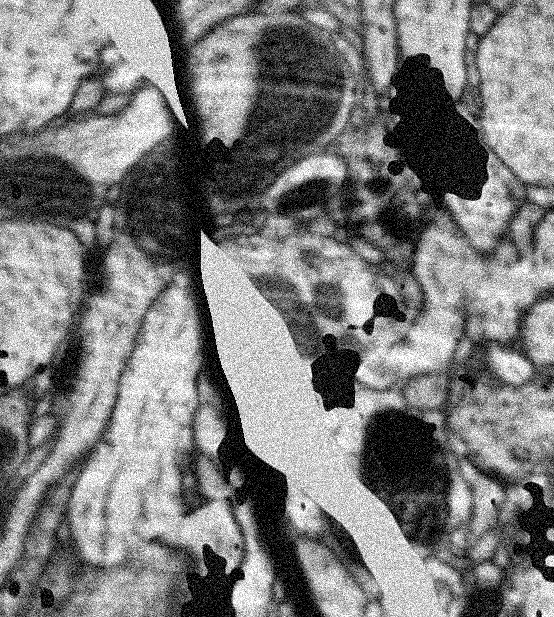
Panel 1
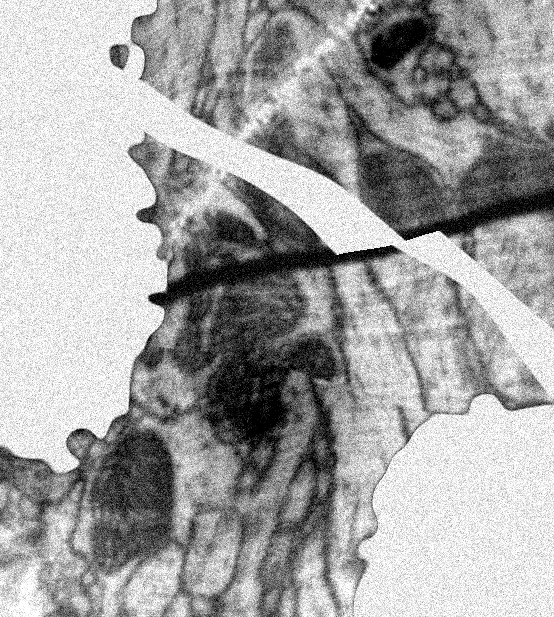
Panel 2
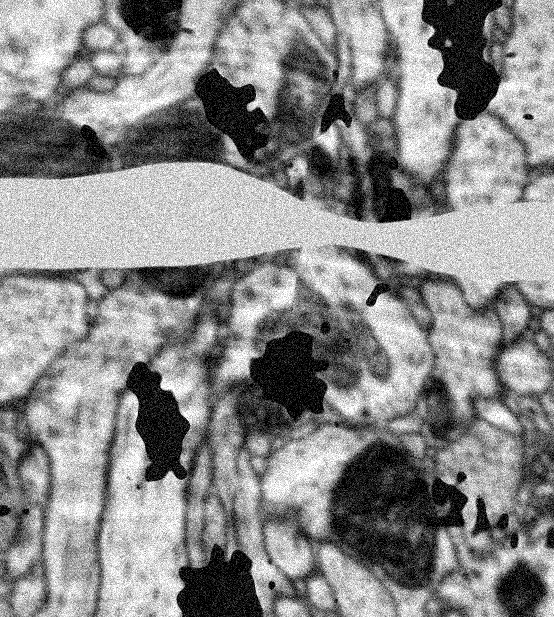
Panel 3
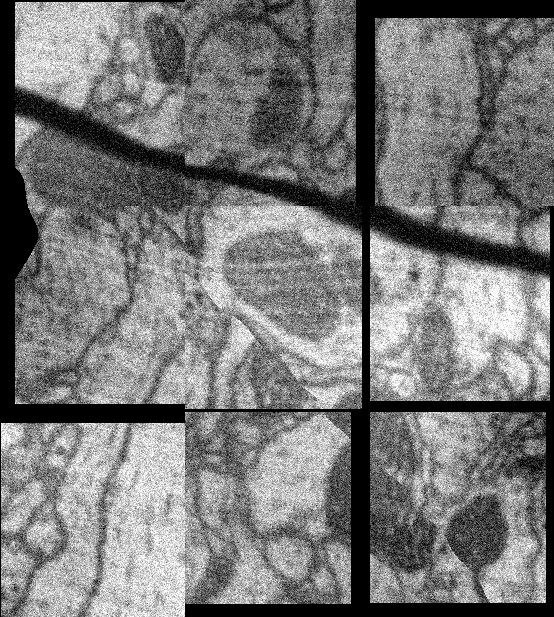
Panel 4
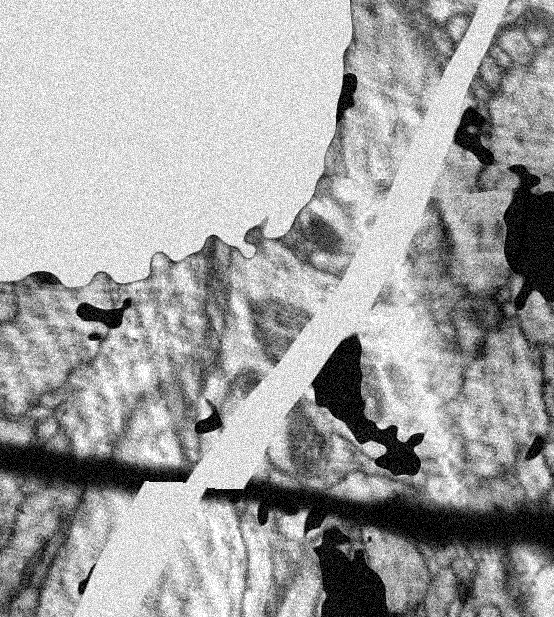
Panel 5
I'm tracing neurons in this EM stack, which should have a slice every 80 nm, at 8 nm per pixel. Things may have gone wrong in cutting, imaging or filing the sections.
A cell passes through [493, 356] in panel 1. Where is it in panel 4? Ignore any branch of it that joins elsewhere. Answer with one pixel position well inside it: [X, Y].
[514, 368]

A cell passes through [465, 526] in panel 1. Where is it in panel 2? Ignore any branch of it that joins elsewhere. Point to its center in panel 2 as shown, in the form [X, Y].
[0, 593]

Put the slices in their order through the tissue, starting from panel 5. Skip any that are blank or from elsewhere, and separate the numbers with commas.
5, 4, 3, 2, 1

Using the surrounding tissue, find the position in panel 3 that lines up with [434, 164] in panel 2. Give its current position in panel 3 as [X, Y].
[126, 124]

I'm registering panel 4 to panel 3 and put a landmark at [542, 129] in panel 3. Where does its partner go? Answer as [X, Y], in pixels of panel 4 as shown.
[535, 182]

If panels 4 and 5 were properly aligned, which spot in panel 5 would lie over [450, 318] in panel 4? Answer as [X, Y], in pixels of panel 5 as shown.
[467, 412]

